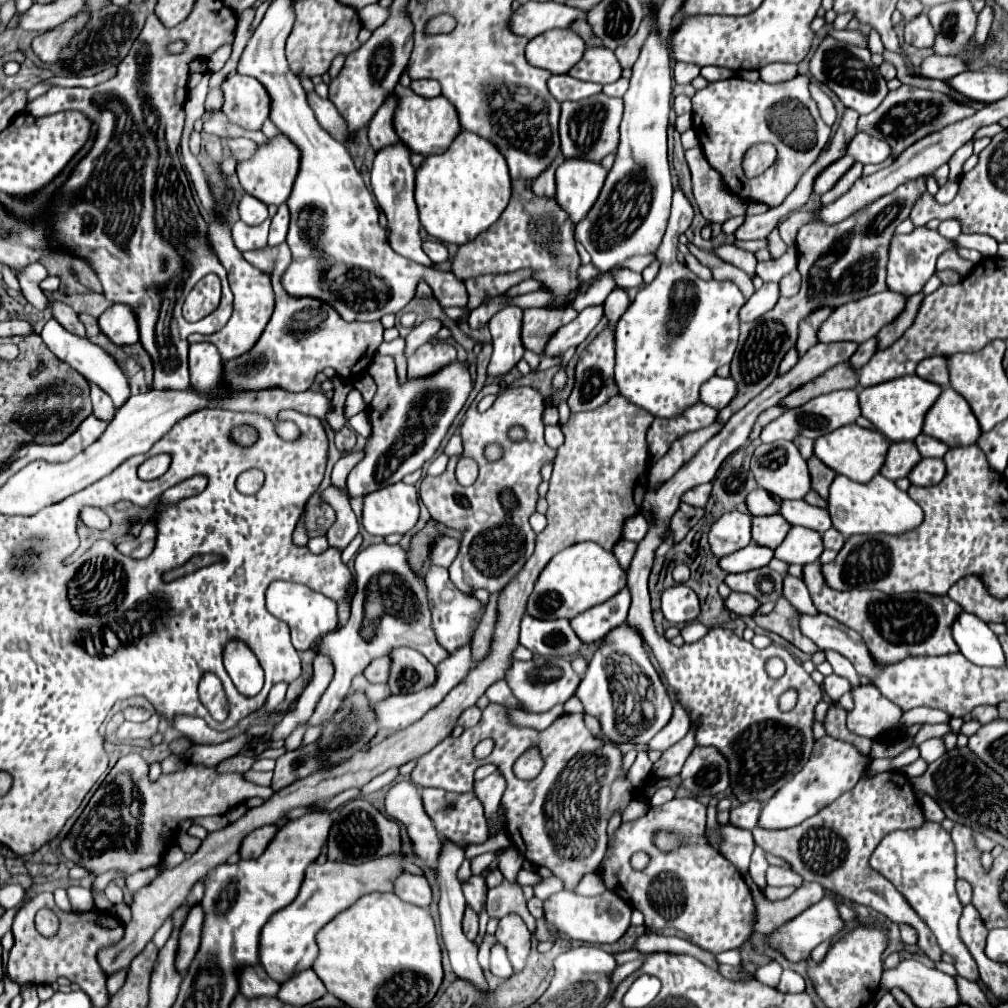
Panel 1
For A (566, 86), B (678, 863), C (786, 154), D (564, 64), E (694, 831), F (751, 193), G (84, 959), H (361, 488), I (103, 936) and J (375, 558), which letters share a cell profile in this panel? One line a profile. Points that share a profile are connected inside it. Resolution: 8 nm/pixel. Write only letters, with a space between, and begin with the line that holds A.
A
B E
C F
D
G I
H
J

